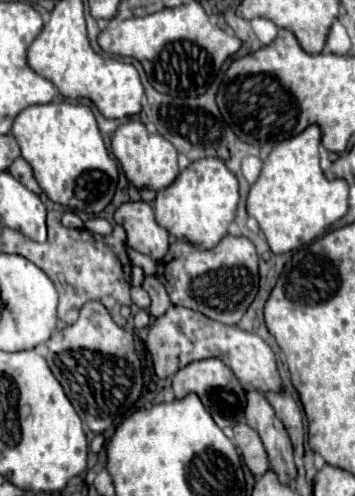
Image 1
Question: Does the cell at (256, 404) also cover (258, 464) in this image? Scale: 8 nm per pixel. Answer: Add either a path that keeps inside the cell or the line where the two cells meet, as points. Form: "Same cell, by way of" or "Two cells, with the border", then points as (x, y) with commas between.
Two cells, with the border (245, 423), (248, 423), (248, 426), (253, 428), (262, 439), (262, 444), (270, 461), (270, 468)

